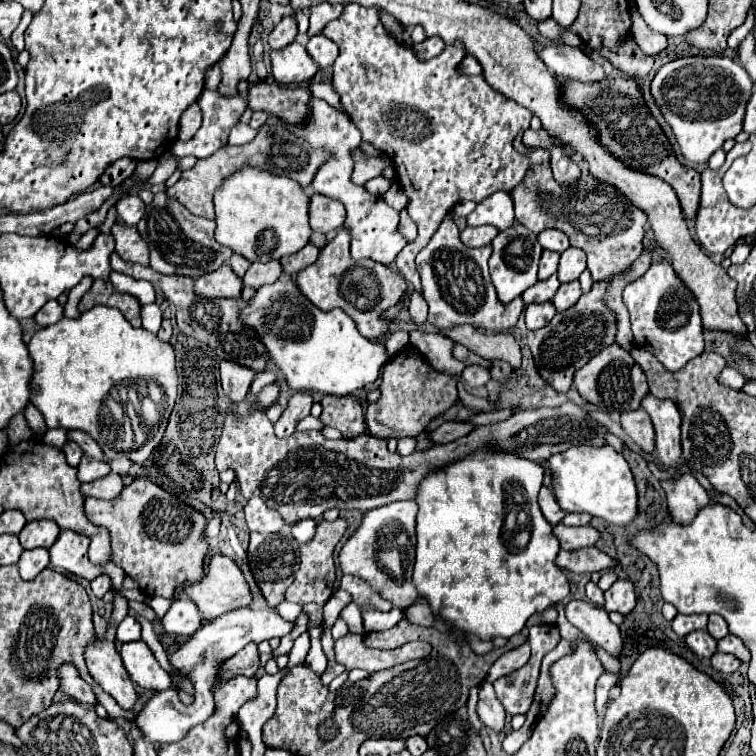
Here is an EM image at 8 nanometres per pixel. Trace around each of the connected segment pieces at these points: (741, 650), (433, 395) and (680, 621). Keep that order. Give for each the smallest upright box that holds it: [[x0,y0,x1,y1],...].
[[718,635,750,661],[366,345,458,439],[672,615,706,637]]

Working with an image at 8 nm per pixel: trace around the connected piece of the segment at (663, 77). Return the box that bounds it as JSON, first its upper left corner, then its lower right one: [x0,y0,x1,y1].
[650,55,752,165]

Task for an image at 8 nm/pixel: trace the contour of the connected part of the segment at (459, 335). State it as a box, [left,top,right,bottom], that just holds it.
[442,327,522,369]

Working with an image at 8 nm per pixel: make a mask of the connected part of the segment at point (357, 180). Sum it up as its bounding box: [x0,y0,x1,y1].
[351,149,390,186]

